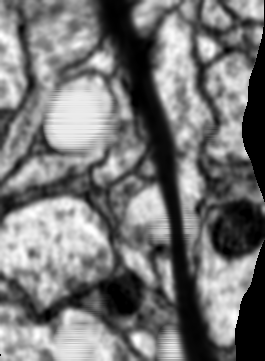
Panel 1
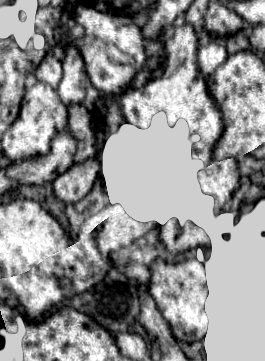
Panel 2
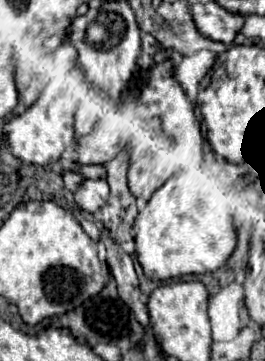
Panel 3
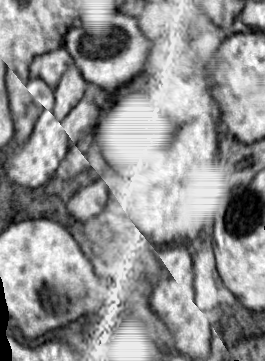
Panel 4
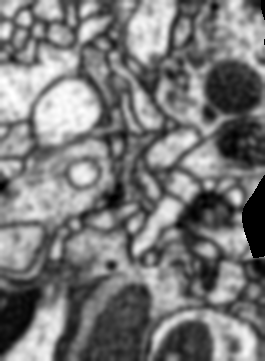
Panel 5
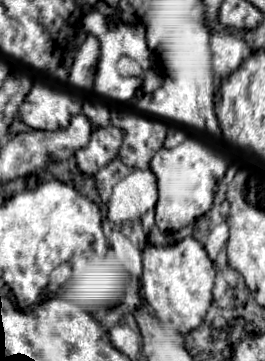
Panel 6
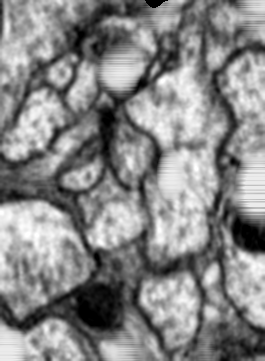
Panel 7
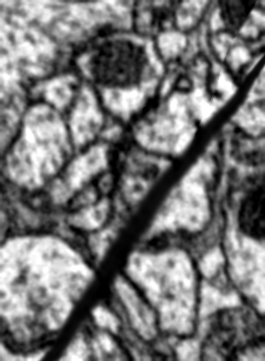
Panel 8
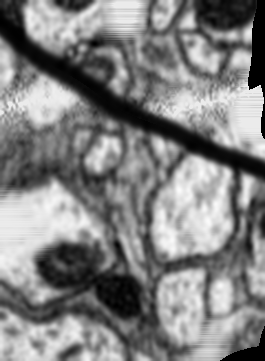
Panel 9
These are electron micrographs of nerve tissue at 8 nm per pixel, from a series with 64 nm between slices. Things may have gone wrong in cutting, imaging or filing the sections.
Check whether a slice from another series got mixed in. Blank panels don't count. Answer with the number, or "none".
5

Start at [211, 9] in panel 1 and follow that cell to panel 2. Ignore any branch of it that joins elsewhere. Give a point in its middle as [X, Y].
[222, 23]

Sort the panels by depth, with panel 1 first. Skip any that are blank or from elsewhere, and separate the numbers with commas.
1, 6, 2, 7, 8, 4, 3, 9

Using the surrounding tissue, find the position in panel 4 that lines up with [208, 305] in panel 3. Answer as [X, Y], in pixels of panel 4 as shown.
[191, 274]

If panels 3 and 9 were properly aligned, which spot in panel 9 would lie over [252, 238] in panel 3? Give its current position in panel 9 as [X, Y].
[250, 222]

